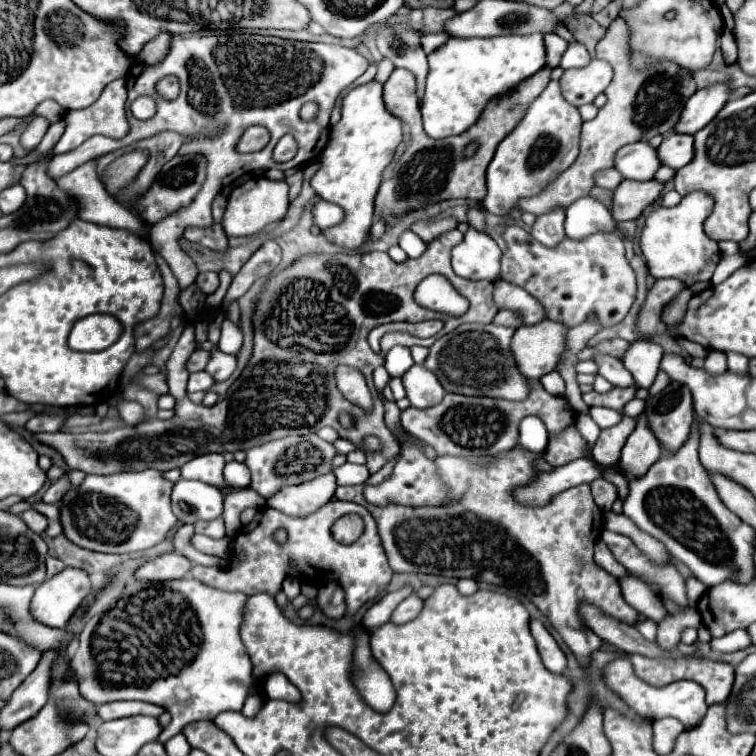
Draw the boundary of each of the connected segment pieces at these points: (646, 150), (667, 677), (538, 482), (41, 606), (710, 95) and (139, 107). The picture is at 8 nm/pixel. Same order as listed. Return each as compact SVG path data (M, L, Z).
M643 141L621 147L621 151L617 151L617 159L615 159L615 169L621 171L621 175L625 175L625 179L637 179L637 181L653 179L661 165L663 163L657 155L657 149Z
M631 655L631 663L635 667L635 673L651 685L663 687L669 685L673 681L681 681L681 679L691 679L695 683L699 683L705 691L707 691L707 705L713 703L725 703L731 695L733 689L733 681L735 681L735 669L729 663L719 663L719 661L711 661L711 659L701 659L701 657L679 657L679 659L649 659L643 655Z
M575 459L563 467L557 467L555 471L539 473L539 477L531 485L519 487L515 491L515 497L527 505L545 505L553 495L573 485L593 483L595 479L601 479L603 473L605 467L595 463L593 459Z
M67 567L35 589L29 613L41 625L65 629L65 625L69 623L69 615L77 611L81 599L85 599L91 589L93 585L85 571Z
M715 83L711 87L699 89L689 101L685 103L685 111L681 113L681 119L675 127L677 133L697 133L703 129L709 121L715 119L715 115L725 107L725 103L731 99L731 87L727 83Z
M141 96L132 103L130 110L137 119L149 119L156 112L156 103L150 96Z

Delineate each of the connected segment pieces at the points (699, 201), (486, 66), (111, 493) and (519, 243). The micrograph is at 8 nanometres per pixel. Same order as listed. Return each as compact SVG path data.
M697 191L693 195L685 195L677 207L657 207L645 223L645 229L639 239L639 247L647 261L649 273L655 279L679 279L685 287L691 287L699 281L709 281L717 263L721 261L721 251L717 241L709 239L703 231L703 221L713 211L713 199L709 195Z
M509 35L509 37L489 37L489 39L461 39L461 41L453 41L453 37L449 39L449 43L441 45L437 51L427 55L429 59L429 75L427 75L427 83L425 83L425 97L421 103L421 115L423 115L423 129L429 137L433 139L443 139L443 137L451 137L451 135L459 135L461 131L465 131L467 127L471 127L477 121L477 115L481 115L481 107L485 107L485 103L509 89L513 89L517 83L521 83L523 79L535 75L537 71L541 71L545 67L545 45L543 45L543 35L529 35L529 37L517 37L517 35Z
M159 471L117 473L117 475L87 475L79 487L69 487L61 499L63 533L77 547L99 553L129 553L145 551L161 541L177 525L171 511L169 491L173 483L163 479Z
M517 225L507 227L503 237L507 241L507 251L501 257L501 279L533 295L543 305L549 319L575 327L589 313L595 313L603 327L611 327L631 309L635 301L635 273L626 259L623 239L617 233L591 235L583 239L583 243L565 239L565 243L553 251L541 247L531 233Z

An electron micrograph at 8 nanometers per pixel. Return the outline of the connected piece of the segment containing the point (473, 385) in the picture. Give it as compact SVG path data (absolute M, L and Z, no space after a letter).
M465 323L459 325L455 331L439 337L433 347L429 349L429 357L425 359L425 367L433 371L447 393L461 393L461 395L475 395L475 397L493 397L493 399L509 399L509 401L523 401L529 391L531 383L521 375L511 353L507 349L507 359L501 365L499 347L511 345L515 329L499 327L495 323L481 325L481 323Z

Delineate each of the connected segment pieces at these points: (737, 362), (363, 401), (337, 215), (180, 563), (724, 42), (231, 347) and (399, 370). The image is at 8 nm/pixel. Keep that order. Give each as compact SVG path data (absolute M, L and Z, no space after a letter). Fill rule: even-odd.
M727 353L727 367L737 373L747 373L747 363L749 359L741 353Z
M337 367L337 387L353 405L369 413L369 409L373 407L373 397L361 373L353 371L351 367Z
M319 201L313 209L313 217L315 217L315 225L325 231L329 227L339 225L345 219L345 211L341 211L339 205L333 205L329 201Z
M165 553L159 555L151 561L147 561L143 567L139 567L135 571L137 579L145 579L145 581L169 581L169 579L181 579L189 575L189 569L193 567L193 563L179 555L179 553Z
M723 29L721 31L721 53L723 53L723 59L727 65L733 65L737 61L737 45L735 45L735 39L733 39L733 33L729 29Z
M229 319L223 321L221 327L221 339L219 339L219 349L226 354L237 355L243 343L243 335L239 331L239 327L235 323L231 323Z
M393 347L385 357L385 369L391 377L401 377L413 365L409 347Z

